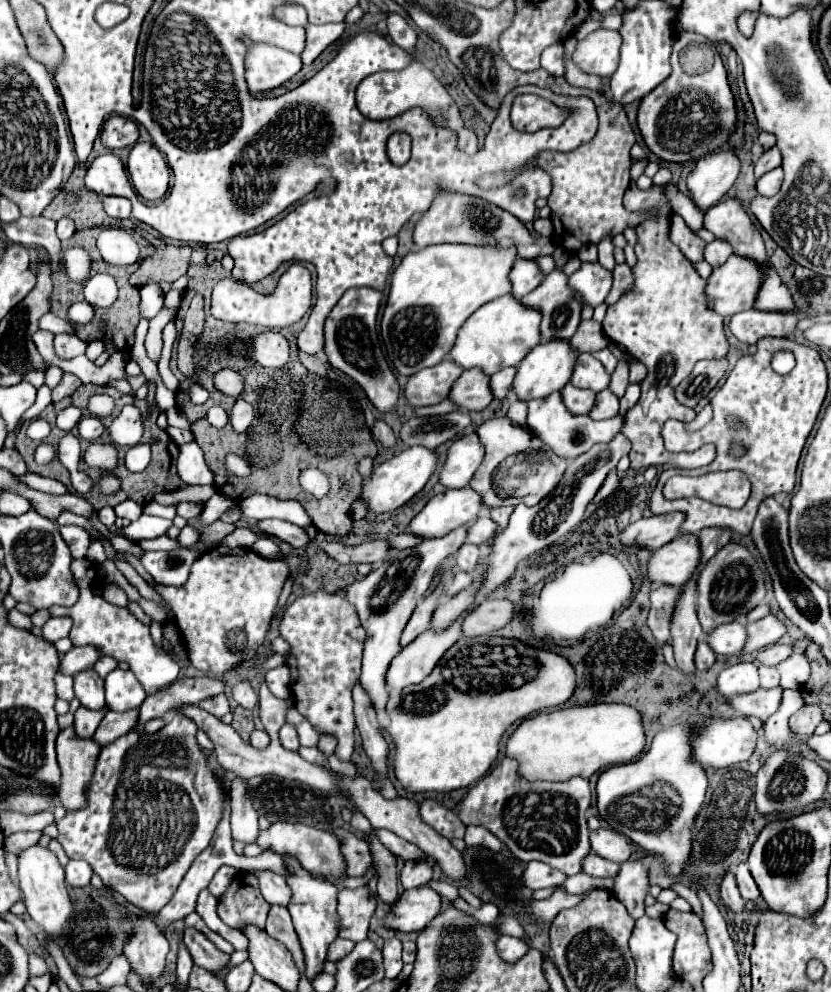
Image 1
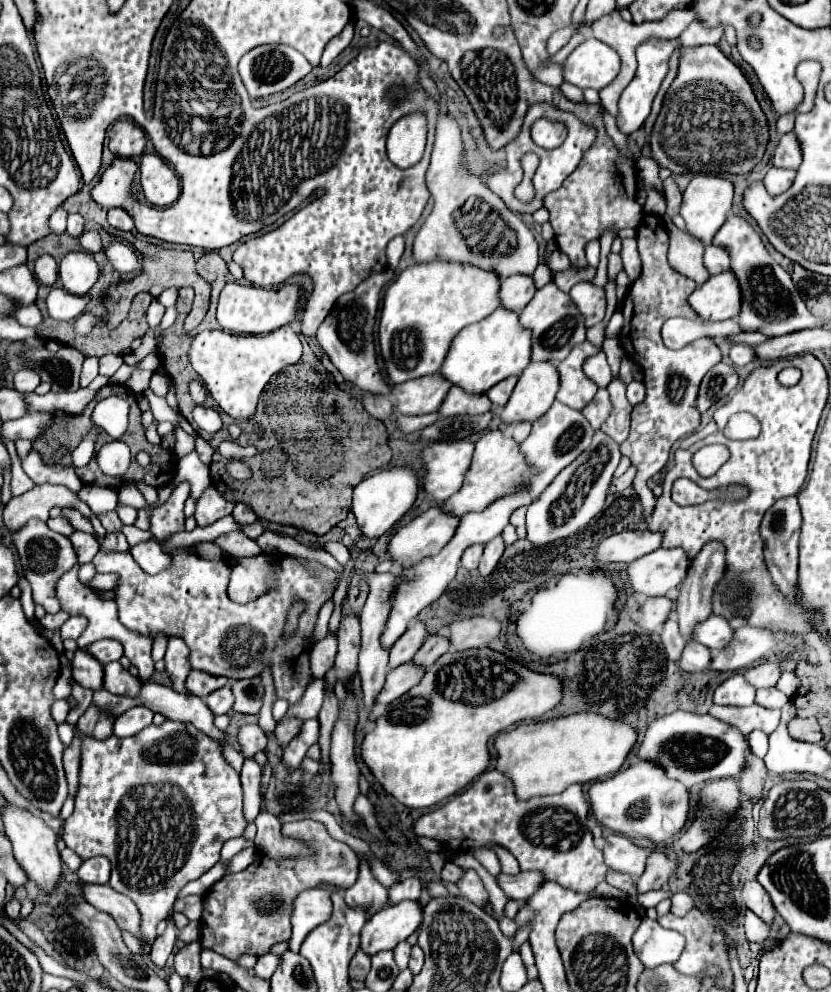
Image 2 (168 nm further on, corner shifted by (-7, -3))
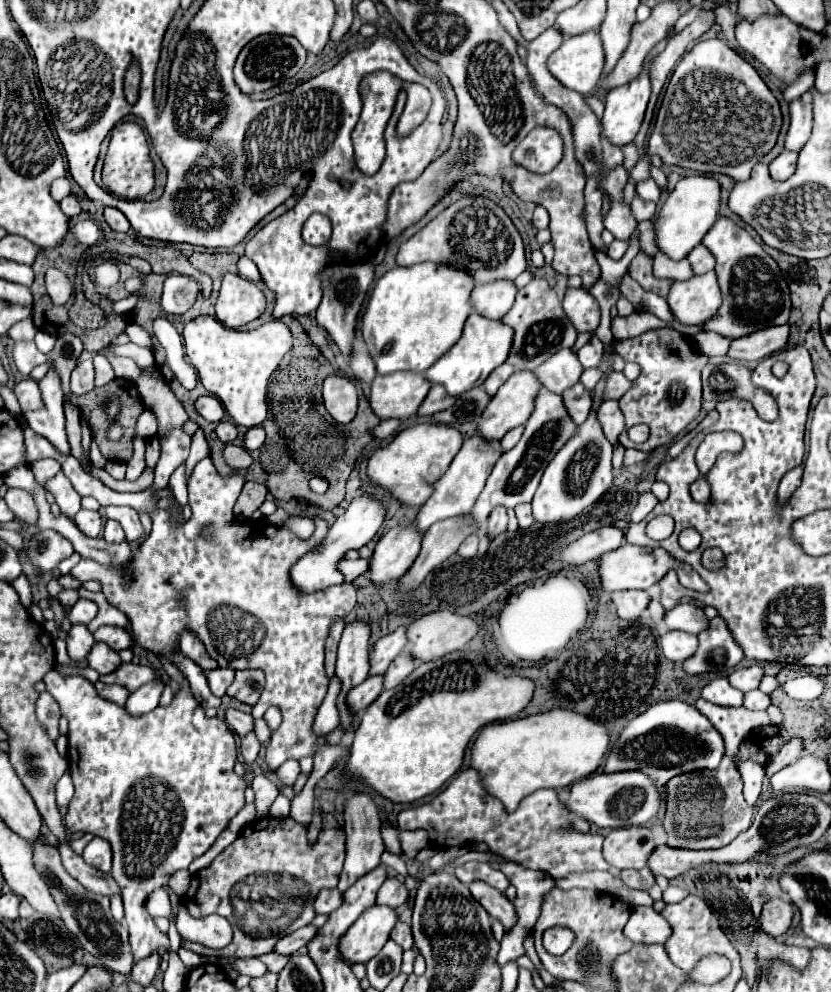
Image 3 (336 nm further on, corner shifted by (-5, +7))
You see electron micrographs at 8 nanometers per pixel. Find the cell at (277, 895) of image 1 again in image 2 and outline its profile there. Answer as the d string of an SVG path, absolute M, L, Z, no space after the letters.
M317 888L303 890L303 894L295 898L293 906L293 916L291 916L293 934L289 938L289 948L293 952L299 952L299 946L305 940L305 936L315 926L325 922L329 916L331 916L331 892Z

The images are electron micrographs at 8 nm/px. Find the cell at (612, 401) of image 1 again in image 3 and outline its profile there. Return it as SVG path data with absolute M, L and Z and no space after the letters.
M575 384L573 388L567 388L561 394L561 398L563 398L563 404L565 404L569 416L573 416L573 422L575 424L585 422L585 418L589 416L589 410L591 410L591 394L581 384Z

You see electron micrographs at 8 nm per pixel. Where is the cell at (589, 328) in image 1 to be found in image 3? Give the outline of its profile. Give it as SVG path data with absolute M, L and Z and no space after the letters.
M563 348L561 352L553 354L545 364L535 370L537 380L555 394L561 394L565 388L579 382L583 366L577 360L577 354L571 348Z

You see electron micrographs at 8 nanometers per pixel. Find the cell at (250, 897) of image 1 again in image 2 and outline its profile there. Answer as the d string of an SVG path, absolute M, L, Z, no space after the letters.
M317 820L287 822L283 826L283 834L305 840L309 846L315 848L317 854L313 858L283 858L283 860L271 860L265 854L263 856L257 854L255 862L249 868L245 868L243 872L237 872L237 874L227 874L219 882L215 882L211 886L211 890L207 892L207 896L203 898L203 906L205 906L203 918L201 918L201 944L203 944L203 948L215 950L231 960L237 960L243 952L263 956L263 954L267 954L267 950L273 944L289 940L289 936L291 936L291 922L289 922L291 902L301 890L315 888L321 882L329 882L329 884L335 884L339 888L349 888L355 884L355 878L359 874L359 856L345 842L331 838L325 824L321 824Z

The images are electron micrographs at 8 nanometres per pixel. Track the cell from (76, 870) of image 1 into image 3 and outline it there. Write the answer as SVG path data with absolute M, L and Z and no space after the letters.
M93 838L87 846L85 846L85 852L83 852L83 860L101 870L101 872L109 872L111 870L111 844L107 840L101 840L101 838Z

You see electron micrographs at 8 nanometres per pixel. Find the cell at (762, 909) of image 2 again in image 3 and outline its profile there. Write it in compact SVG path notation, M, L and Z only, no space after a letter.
M773 898L763 906L761 912L763 932L771 938L779 938L787 934L793 926L793 904L783 898Z

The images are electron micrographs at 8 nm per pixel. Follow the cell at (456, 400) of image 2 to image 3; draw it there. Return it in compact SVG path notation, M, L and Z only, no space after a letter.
M433 384L431 390L429 390L429 394L425 396L421 408L417 410L417 416L433 416L435 412L451 408L453 402L455 402L455 398L449 396L445 392L445 388L441 388L441 384Z

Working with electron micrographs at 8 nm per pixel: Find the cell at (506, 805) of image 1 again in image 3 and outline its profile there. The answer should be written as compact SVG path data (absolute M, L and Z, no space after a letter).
M463 768L431 802L399 812L397 826L401 830L425 830L433 846L485 842L493 854L505 856L525 868L547 872L553 878L563 878L569 872L609 870L609 864L601 856L603 836L563 830L561 826L569 826L565 814L567 808L559 800L559 790L551 788L525 796L519 802L519 808L507 814L501 802L485 792L479 774L473 768Z

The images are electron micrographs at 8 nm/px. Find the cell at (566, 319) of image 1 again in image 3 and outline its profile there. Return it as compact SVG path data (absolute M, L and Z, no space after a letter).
M533 278L525 288L521 288L517 292L515 304L501 318L501 322L509 324L515 330L513 348L509 350L509 356L505 360L515 370L531 370L533 372L539 364L543 364L547 358L551 358L561 348L571 348L577 338L577 330L567 320L555 290L547 284L545 278Z

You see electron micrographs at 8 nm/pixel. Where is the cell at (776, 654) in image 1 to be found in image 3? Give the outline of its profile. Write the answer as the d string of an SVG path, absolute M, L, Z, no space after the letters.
M749 666L741 670L733 670L729 674L729 684L741 692L755 690L763 678L763 668L761 666Z

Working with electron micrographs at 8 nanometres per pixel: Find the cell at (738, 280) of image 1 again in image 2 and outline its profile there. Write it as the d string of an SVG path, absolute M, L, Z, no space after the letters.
M731 270L711 276L703 286L689 296L691 308L703 320L727 320L739 316L741 294L739 282L735 282L735 274Z

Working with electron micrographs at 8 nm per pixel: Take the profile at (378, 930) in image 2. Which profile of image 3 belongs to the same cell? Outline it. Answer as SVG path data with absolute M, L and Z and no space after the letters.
M371 906L359 920L341 936L341 944L337 946L339 956L347 964L367 964L383 944L389 940L389 934L397 922L397 914L393 908Z

